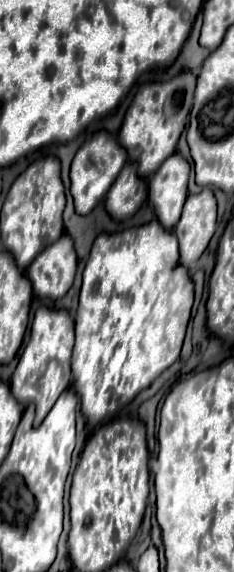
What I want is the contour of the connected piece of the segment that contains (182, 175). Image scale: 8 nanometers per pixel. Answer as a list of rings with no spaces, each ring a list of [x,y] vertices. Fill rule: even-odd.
[[[179,153],[171,155],[149,179],[149,203],[153,205],[159,223],[163,223],[169,231],[179,221],[187,199],[187,179],[189,163]]]

